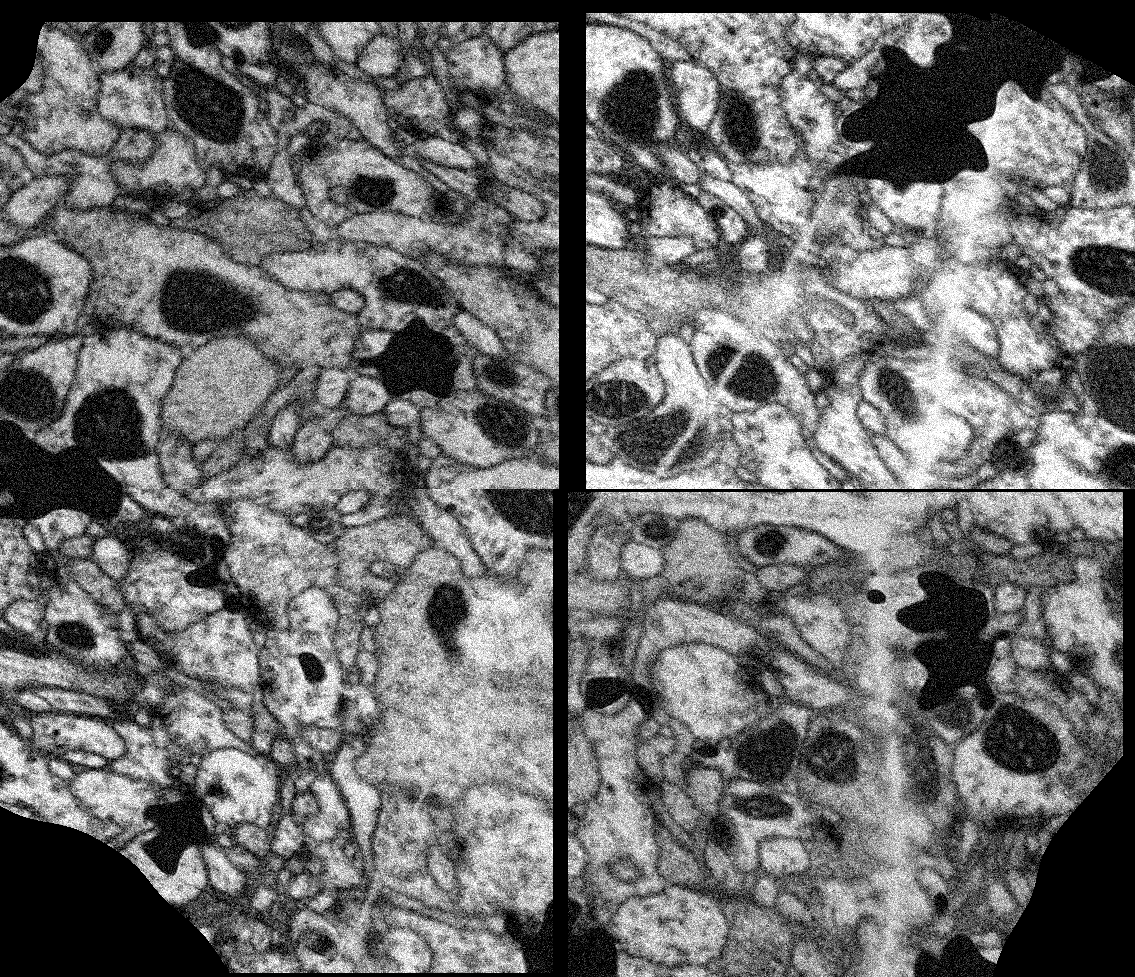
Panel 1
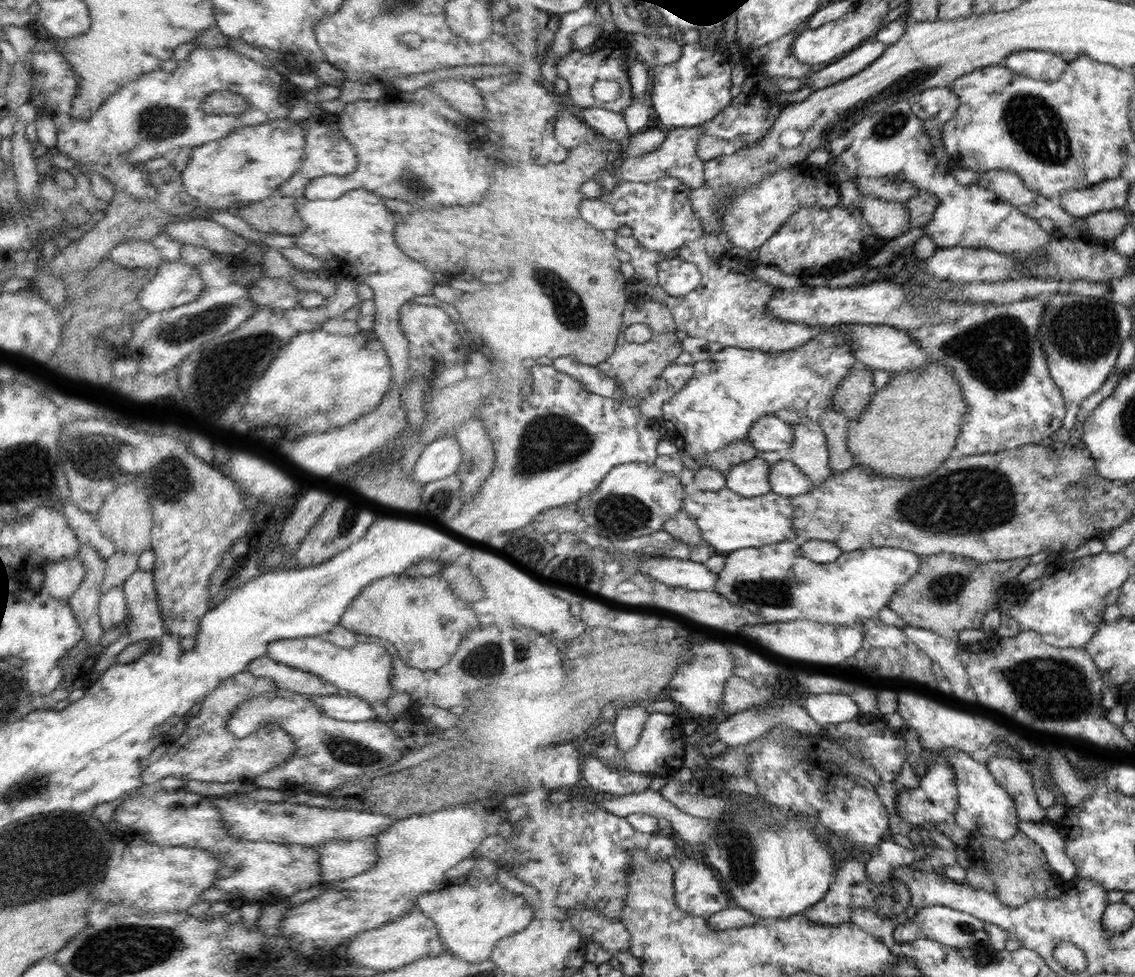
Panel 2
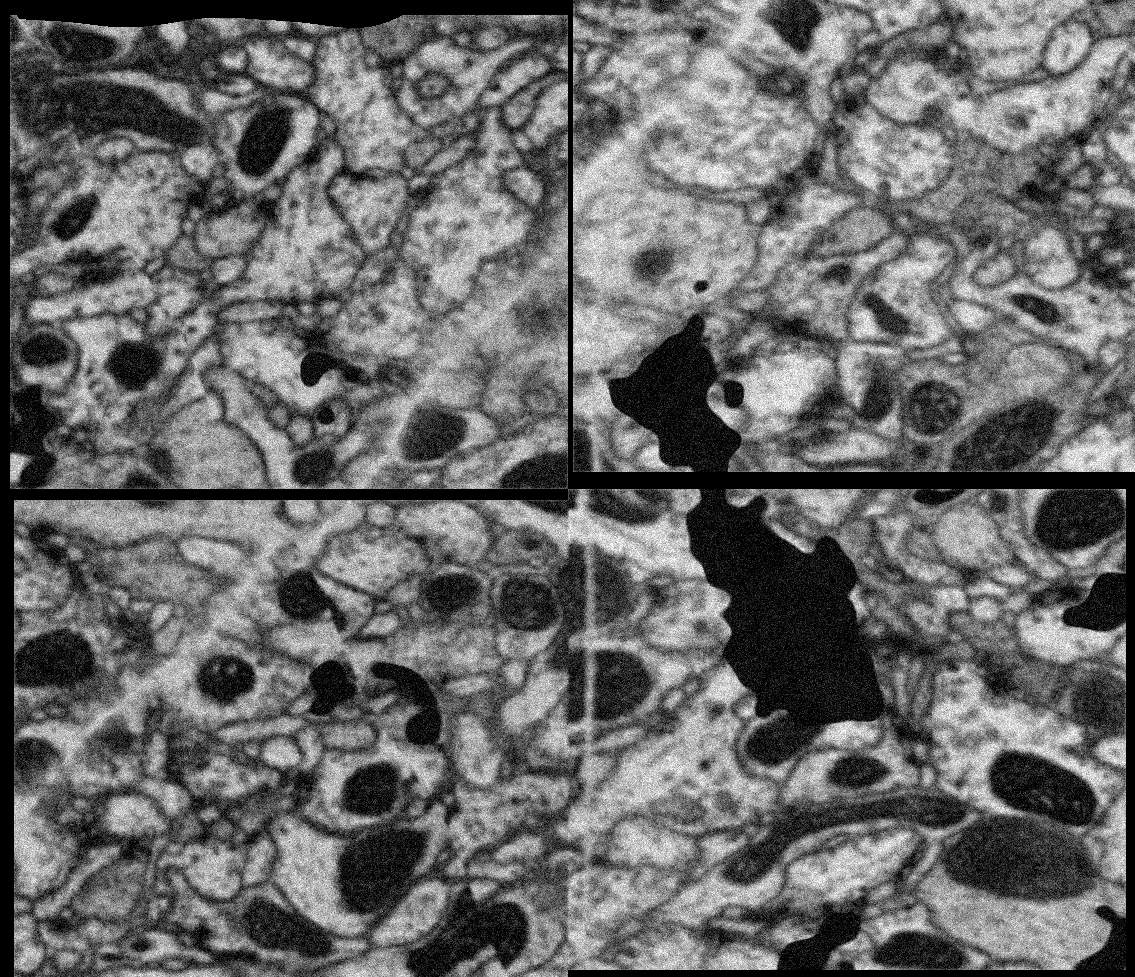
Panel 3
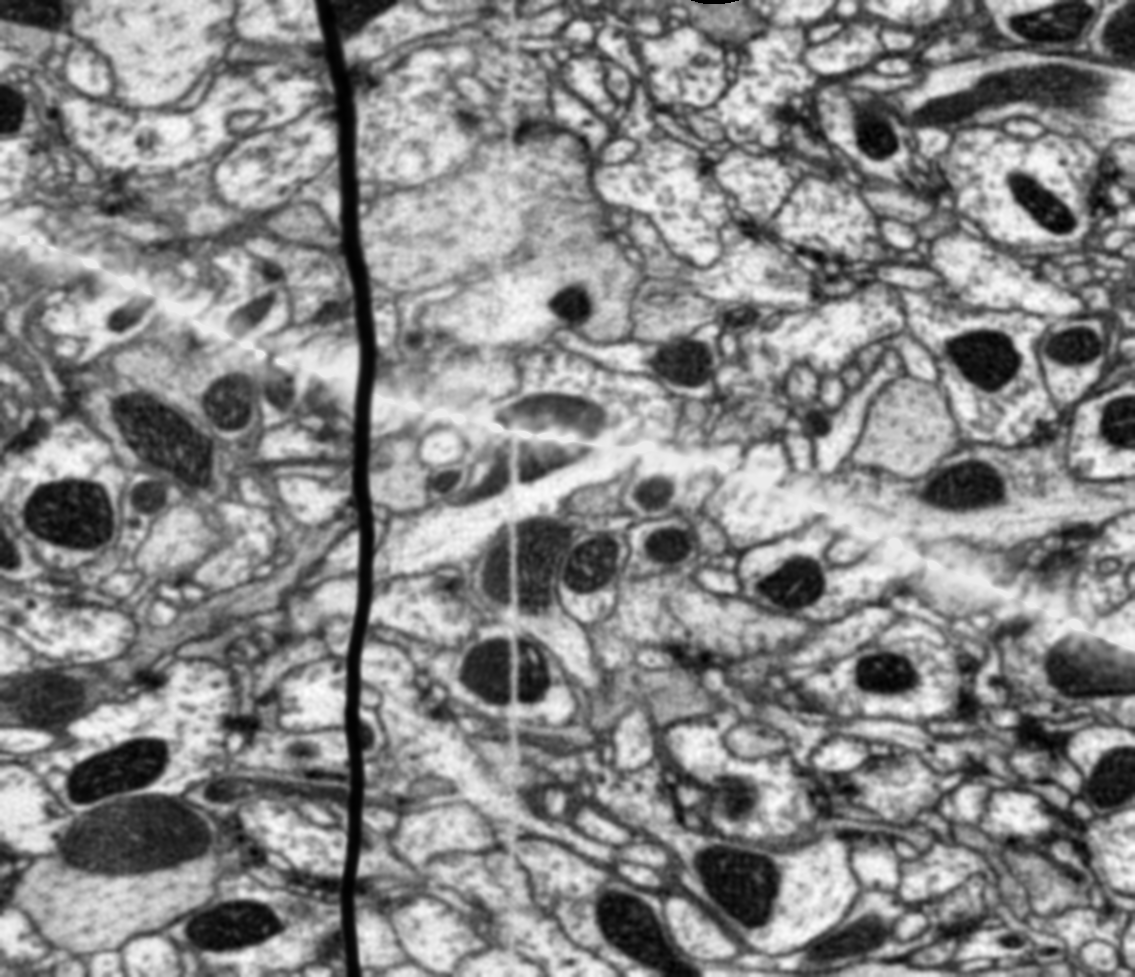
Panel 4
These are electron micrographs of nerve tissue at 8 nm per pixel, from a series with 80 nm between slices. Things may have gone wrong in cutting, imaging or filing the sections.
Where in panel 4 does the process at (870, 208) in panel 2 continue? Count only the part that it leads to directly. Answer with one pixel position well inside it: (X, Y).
(900, 236)

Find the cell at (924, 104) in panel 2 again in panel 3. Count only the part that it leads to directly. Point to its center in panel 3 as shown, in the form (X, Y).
(200, 161)

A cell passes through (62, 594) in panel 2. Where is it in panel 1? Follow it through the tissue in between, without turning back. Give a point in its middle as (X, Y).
(1030, 653)

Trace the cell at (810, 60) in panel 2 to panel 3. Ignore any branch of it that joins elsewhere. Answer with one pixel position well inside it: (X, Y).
(266, 60)

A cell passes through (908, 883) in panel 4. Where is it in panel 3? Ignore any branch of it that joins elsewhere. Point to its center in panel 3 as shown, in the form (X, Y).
(213, 868)

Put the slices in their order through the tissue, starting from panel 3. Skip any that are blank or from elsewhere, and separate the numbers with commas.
3, 4, 1, 2

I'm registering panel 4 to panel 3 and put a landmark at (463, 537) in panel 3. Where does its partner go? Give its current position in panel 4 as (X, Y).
(663, 483)

